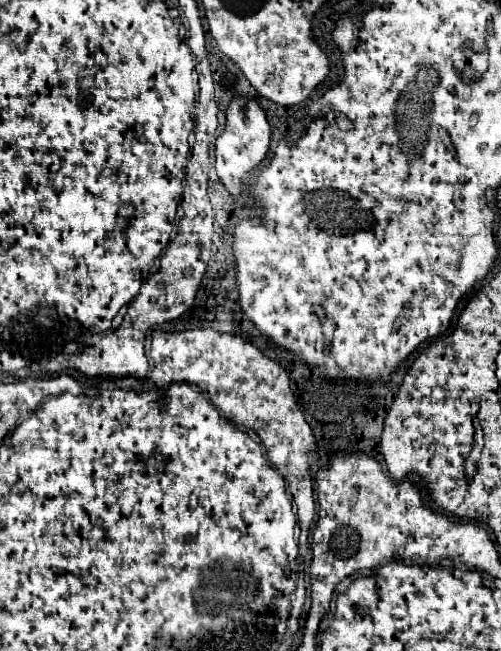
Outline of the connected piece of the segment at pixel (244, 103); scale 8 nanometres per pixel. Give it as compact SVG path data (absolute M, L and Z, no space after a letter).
M232 97L226 107L226 127L222 135L216 139L216 171L220 181L228 187L228 191L236 197L238 203L250 205L250 197L242 195L242 181L250 169L254 169L268 153L270 147L270 125L266 121L264 109L256 101L248 101L246 97Z

